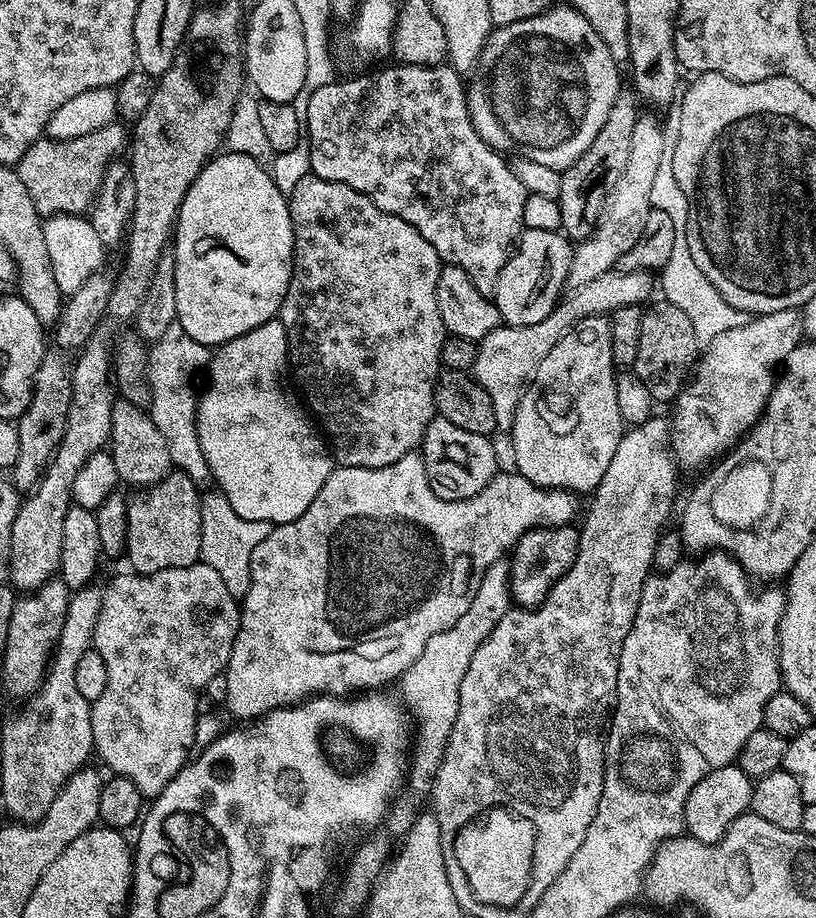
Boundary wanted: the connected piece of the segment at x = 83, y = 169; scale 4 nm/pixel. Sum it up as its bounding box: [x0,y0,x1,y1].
[15,122,130,217]

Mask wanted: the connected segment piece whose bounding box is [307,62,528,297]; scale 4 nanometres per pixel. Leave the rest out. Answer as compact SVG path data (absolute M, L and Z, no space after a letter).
M399 62L393 63L393 65L393 68L384 68L381 72L370 73L369 76L356 76L353 80L340 78L335 83L314 91L309 102L307 121L311 175L350 186L362 195L368 196L370 202L374 202L374 206L410 222L410 226L414 226L414 230L418 230L418 234L422 234L422 238L426 238L426 242L430 242L430 246L434 246L434 250L438 250L444 264L453 264L466 270L466 274L470 274L470 282L474 282L474 286L478 286L478 290L483 296L491 297L496 290L498 274L502 274L502 266L506 266L506 262L512 257L516 244L520 241L520 234L525 229L522 210L526 206L528 197L526 186L522 186L522 182L518 182L518 178L512 172L511 163L478 134L468 113L468 94L465 81L464 84L460 81L463 80L461 73L447 62L430 66Z

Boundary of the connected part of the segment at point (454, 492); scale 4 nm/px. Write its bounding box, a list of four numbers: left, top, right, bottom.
[422,415,498,500]

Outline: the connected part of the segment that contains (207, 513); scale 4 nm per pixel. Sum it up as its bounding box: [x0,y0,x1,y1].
[200,490,273,602]

